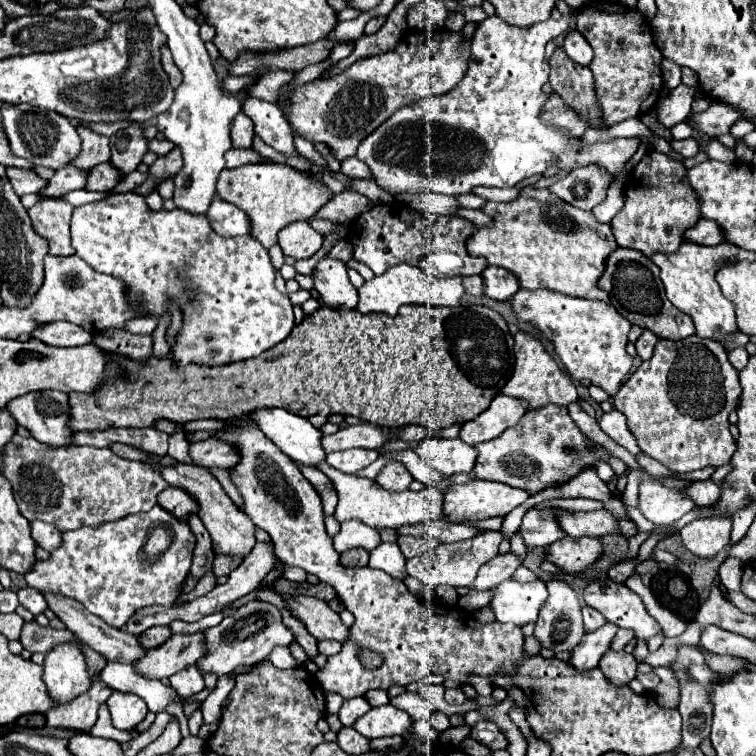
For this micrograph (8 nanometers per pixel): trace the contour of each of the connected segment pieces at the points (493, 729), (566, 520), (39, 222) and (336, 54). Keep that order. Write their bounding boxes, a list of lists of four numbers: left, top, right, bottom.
[[471,722,507,750],[553,510,617,538],[29,198,73,256],[329,44,353,62]]

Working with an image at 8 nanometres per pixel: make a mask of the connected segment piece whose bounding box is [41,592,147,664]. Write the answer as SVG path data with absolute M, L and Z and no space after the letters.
M41 592L45 594L45 602L49 606L49 610L53 610L53 614L67 626L67 630L71 630L81 642L85 642L89 648L93 648L95 652L103 654L109 662L123 662L123 664L135 664L137 660L141 660L145 656L145 648L141 648L137 636L127 634L125 630L113 628L109 624L105 624L99 616L93 616L91 612L85 612L85 608L77 602L71 600L67 596L57 596L55 592Z

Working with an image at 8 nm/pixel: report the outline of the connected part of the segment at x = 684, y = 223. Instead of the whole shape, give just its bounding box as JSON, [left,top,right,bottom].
[613,150,699,258]

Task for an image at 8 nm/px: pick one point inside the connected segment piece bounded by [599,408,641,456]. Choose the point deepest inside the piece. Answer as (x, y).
(612, 423)

